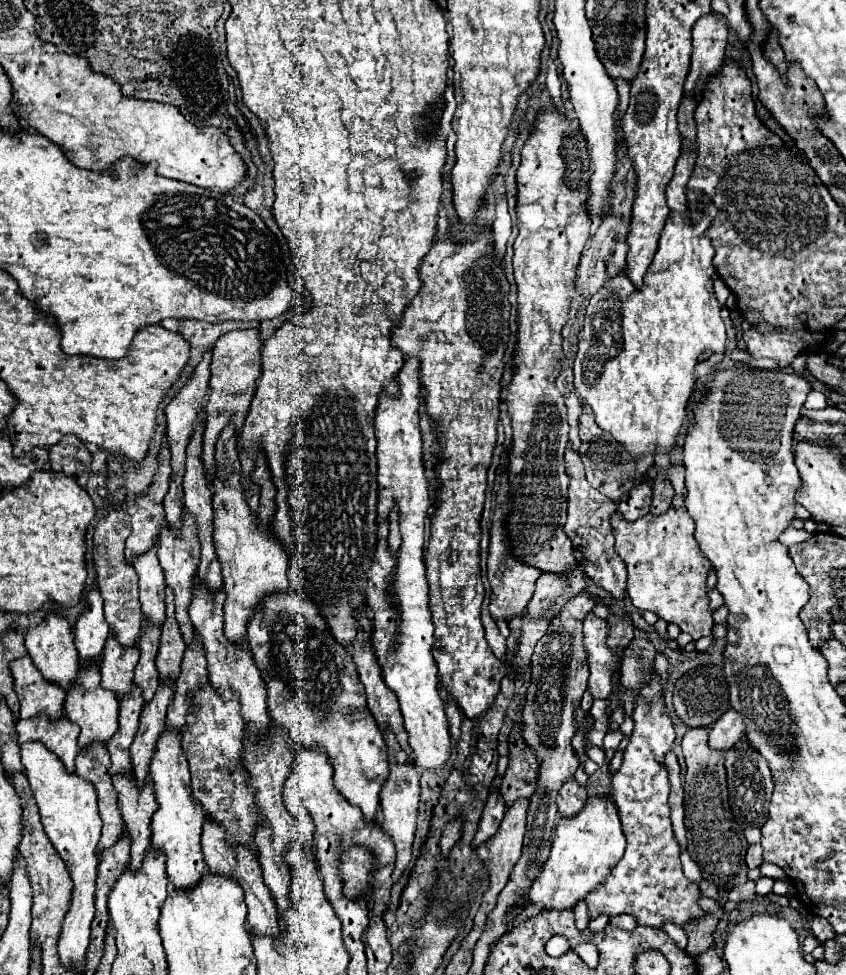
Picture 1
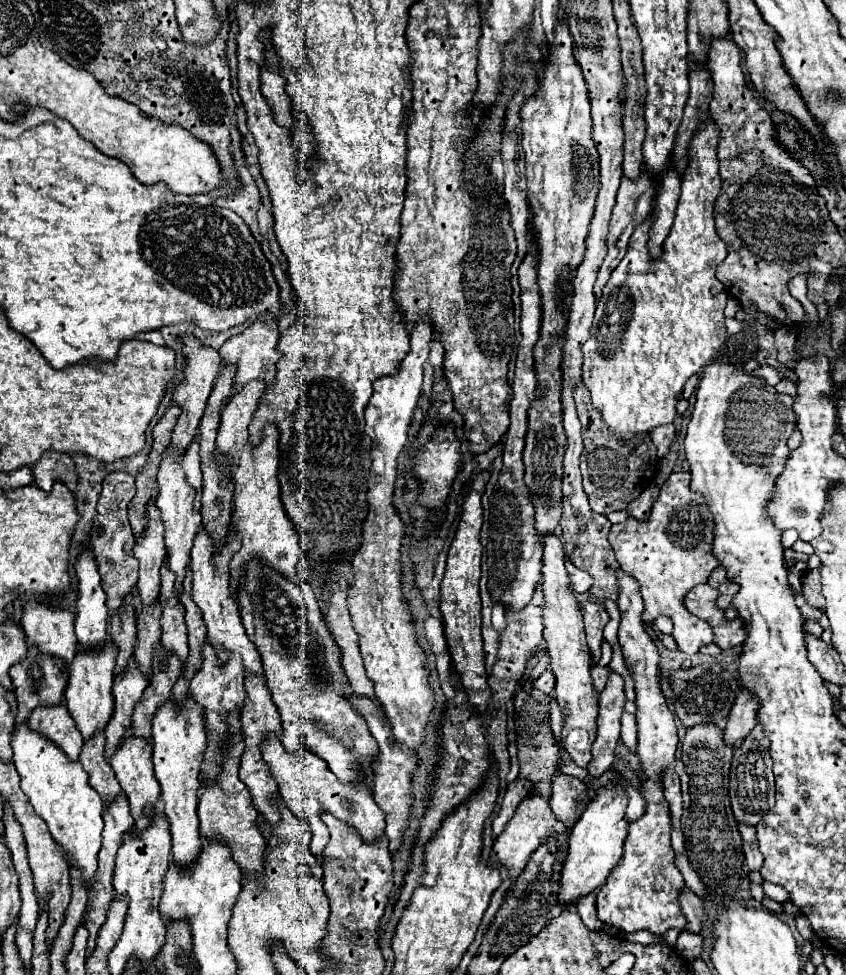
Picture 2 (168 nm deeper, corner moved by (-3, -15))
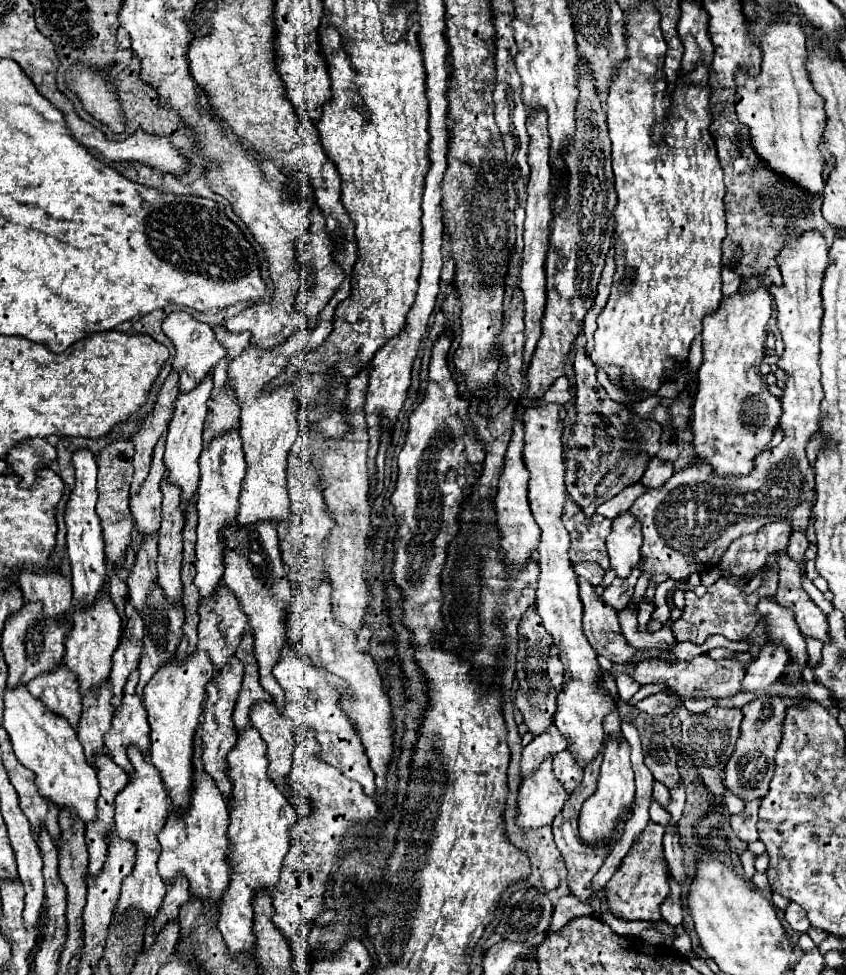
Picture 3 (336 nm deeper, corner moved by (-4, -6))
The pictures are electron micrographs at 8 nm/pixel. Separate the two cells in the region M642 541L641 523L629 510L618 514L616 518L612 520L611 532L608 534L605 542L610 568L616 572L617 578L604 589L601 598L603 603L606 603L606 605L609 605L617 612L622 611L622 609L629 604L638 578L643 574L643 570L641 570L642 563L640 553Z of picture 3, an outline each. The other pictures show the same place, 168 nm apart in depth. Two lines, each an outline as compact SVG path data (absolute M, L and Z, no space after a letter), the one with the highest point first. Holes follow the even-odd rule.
M629 510L612 520L611 532L606 538L610 568L619 579L626 579L632 568L641 562L643 537L641 523Z
M639 562L635 568L632 568L632 572L626 579L616 578L612 581L612 584L604 589L601 596L603 603L606 603L617 612L622 611L629 604L638 578L643 574L641 564Z

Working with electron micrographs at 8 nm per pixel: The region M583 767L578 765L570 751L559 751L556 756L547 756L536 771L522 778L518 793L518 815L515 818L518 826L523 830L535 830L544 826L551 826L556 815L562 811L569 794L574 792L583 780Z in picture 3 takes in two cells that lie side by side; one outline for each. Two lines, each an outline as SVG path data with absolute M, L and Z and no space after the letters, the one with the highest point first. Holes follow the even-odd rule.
M559 751L553 756L553 772L562 783L565 790L571 794L581 785L583 780L583 767L578 765L570 751Z
M547 756L536 771L522 778L517 797L518 826L535 830L552 825L569 799L569 792L554 775L553 756Z

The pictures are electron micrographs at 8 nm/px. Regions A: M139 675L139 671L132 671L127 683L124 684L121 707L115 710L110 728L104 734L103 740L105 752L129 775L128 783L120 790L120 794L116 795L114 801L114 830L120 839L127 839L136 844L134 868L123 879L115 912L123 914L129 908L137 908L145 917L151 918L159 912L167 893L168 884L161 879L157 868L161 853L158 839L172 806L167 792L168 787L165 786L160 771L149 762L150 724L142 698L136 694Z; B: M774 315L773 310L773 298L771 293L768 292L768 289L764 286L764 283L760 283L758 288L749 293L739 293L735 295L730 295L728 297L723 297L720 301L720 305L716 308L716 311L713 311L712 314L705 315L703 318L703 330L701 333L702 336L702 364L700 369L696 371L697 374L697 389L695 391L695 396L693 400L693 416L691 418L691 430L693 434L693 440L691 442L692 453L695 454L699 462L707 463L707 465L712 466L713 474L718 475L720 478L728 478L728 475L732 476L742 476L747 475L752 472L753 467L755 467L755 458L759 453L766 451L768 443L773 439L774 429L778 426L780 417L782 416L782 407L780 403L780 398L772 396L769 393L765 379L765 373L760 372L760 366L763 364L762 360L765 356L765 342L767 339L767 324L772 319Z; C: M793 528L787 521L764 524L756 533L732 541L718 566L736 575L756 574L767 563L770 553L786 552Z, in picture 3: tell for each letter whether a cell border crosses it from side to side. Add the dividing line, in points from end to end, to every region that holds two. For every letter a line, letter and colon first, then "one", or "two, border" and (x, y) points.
A: two, border (147, 756), (135, 744), (125, 750), (133, 769), (129, 776)
B: one
C: one

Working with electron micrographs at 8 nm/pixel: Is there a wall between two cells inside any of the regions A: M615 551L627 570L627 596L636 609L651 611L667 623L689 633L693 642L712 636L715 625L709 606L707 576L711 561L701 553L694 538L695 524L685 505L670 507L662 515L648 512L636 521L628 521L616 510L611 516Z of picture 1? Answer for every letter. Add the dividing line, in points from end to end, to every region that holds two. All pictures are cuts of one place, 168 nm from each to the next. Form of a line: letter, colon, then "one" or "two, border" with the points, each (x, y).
A: one

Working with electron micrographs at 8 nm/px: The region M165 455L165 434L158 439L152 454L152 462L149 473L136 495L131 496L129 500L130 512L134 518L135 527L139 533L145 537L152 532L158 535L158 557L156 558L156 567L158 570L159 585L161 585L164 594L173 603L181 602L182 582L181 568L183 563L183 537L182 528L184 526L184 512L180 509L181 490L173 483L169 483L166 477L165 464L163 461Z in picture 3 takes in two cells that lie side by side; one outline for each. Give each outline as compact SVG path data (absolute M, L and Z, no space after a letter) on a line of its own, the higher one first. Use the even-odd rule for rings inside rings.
M165 434L158 439L152 454L149 473L136 495L129 500L130 512L134 518L135 527L145 537L152 532L158 532L161 524L162 491L160 482L166 477L165 464Z
M166 479L161 480L160 490L162 491L161 504L161 524L157 532L158 535L158 557L156 558L156 567L158 570L159 585L161 585L164 594L173 603L181 602L182 582L181 568L183 563L183 537L182 528L184 526L184 512L180 509L181 490Z

